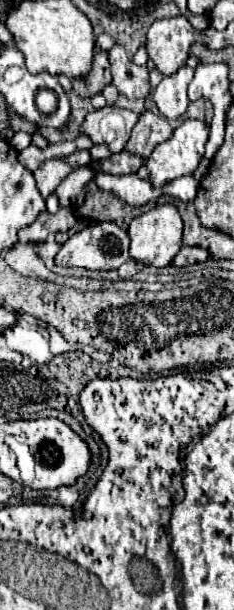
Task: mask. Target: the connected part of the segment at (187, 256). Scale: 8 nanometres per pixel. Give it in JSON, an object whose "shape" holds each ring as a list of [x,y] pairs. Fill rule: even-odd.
{"shape":[[[183,246],[179,250],[179,254],[175,256],[173,264],[175,266],[187,266],[187,264],[195,264],[195,262],[203,262],[209,258],[209,252],[205,248],[187,248]]]}

